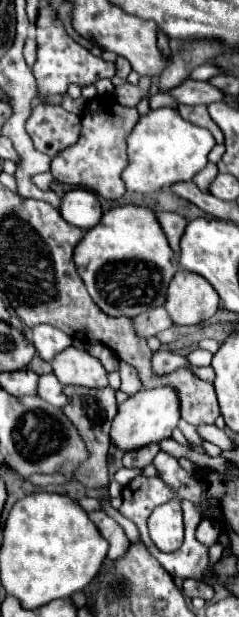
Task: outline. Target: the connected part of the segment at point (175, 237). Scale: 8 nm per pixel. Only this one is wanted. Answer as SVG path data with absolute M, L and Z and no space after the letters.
M157 212L157 220L169 240L169 246L175 254L179 254L179 240L183 236L183 230L187 226L187 220L175 212Z

